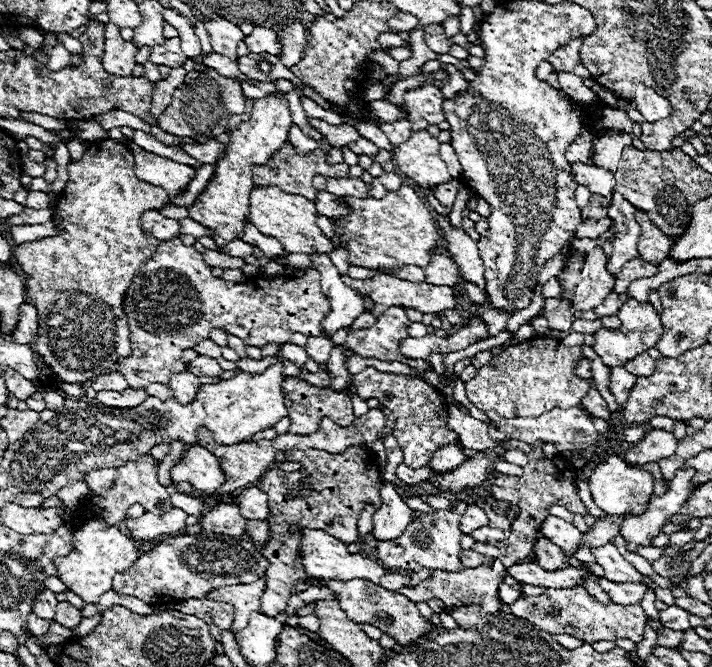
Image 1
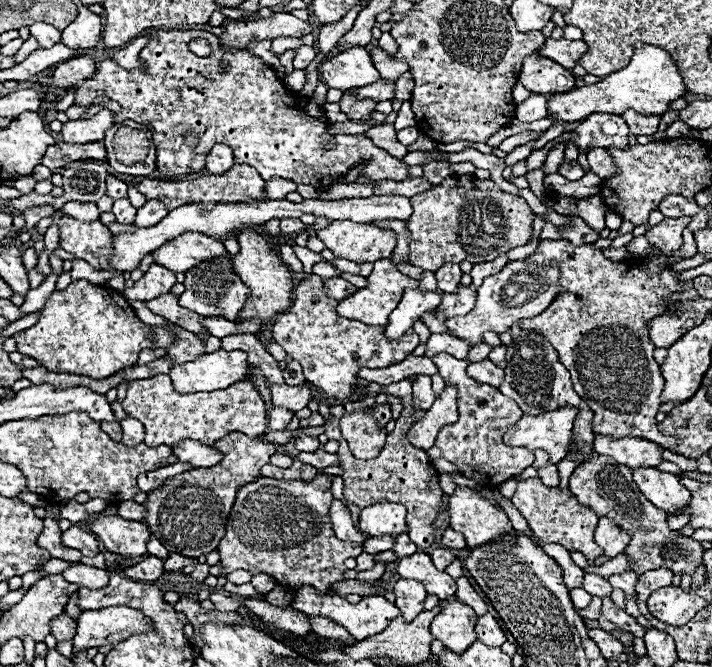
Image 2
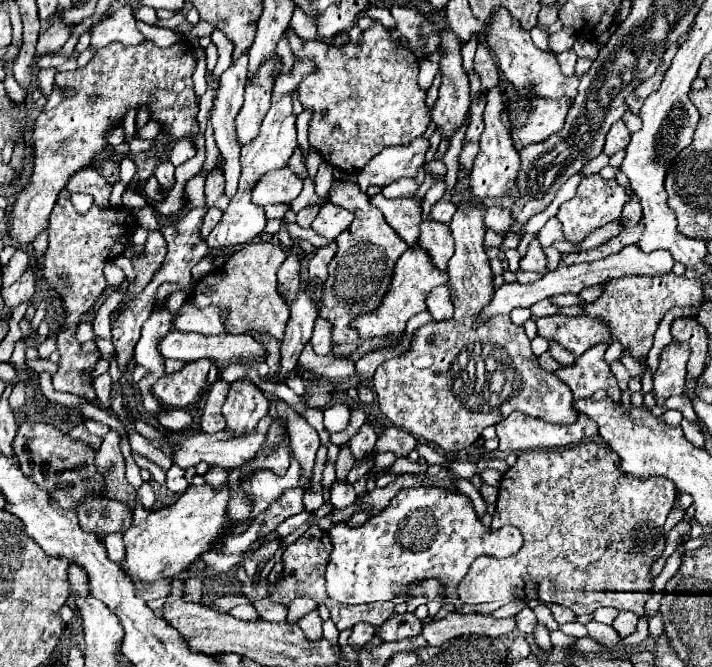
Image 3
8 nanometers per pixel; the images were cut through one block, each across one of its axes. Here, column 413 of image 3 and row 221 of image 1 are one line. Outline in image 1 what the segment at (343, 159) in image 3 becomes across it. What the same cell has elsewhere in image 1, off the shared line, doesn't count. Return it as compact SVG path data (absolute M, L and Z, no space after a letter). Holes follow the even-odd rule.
M110 138L92 142L80 162L68 164L68 172L68 184L56 198L52 212L52 222L62 234L14 246L12 258L26 274L26 294L38 310L34 350L40 362L44 362L62 382L84 384L96 380L100 372L112 372L122 358L130 356L130 332L122 308L124 292L128 290L132 276L140 272L140 264L148 260L160 244L140 228L140 216L150 208L164 208L168 204L168 194L166 190L154 190L152 184L140 180L134 174L134 156L130 148Z

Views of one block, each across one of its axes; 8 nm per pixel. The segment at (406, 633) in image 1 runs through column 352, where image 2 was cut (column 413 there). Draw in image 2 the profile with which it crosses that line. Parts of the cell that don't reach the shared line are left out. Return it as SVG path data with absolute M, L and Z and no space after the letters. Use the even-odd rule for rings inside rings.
M400 578L394 584L394 594L396 594L396 606L406 622L412 622L420 612L422 612L422 602L426 598L424 584L418 580L404 580Z

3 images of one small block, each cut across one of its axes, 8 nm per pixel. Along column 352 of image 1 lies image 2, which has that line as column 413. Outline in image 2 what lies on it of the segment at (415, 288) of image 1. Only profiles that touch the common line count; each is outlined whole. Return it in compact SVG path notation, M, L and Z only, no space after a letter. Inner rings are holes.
M386 258L386 260L376 260L376 262L374 262L374 270L372 270L372 274L368 276L368 288L362 288L362 290L358 290L354 296L342 300L342 302L338 304L338 314L344 316L344 318L352 318L352 320L364 322L364 324L368 324L368 326L386 326L390 312L400 304L404 292L406 292L406 290L412 290L412 288L418 288L418 280L400 274L400 272L394 268L394 264L392 264L390 258Z

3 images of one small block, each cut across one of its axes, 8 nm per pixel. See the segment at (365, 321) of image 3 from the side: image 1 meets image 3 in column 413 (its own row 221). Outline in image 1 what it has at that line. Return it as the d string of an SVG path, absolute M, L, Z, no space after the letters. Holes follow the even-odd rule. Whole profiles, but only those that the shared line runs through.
M254 188L250 194L250 214L248 222L254 224L262 234L278 238L286 252L290 254L312 254L312 252L332 252L336 246L330 242L316 224L318 212L314 202L302 196L288 196L280 188Z

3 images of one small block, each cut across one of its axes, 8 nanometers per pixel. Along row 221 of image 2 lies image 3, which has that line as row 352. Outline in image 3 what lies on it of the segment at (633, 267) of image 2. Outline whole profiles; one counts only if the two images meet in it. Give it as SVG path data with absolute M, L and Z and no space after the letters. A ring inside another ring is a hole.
M670 344L664 348L660 366L654 372L654 398L670 398L684 392L686 384L686 360L688 346L686 344Z

